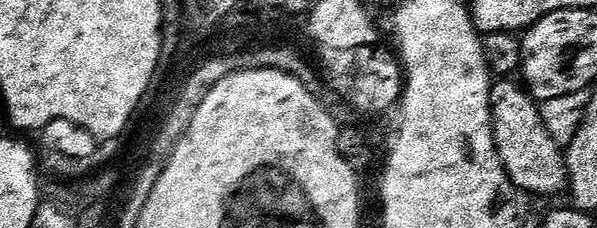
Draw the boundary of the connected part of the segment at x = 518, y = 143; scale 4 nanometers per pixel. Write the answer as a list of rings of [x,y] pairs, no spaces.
[[[500,78],[493,83],[492,133],[513,188],[532,196],[556,196],[567,189],[568,170],[562,146],[550,138],[550,130],[546,130],[546,122],[542,122],[540,104],[515,79]]]

